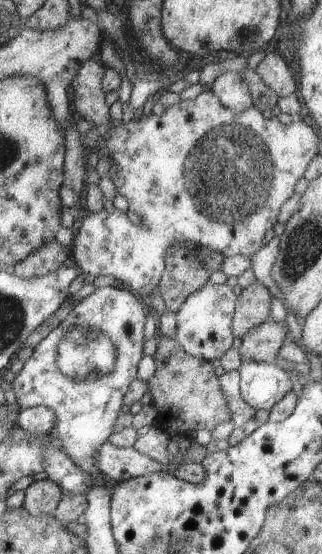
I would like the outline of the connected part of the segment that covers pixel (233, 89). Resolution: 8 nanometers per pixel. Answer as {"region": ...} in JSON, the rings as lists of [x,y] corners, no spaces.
{"region":[[[225,72],[212,80],[211,83],[210,91],[219,98],[223,106],[233,110],[233,112],[245,112],[245,110],[253,107],[248,85],[244,83],[240,72]]]}

